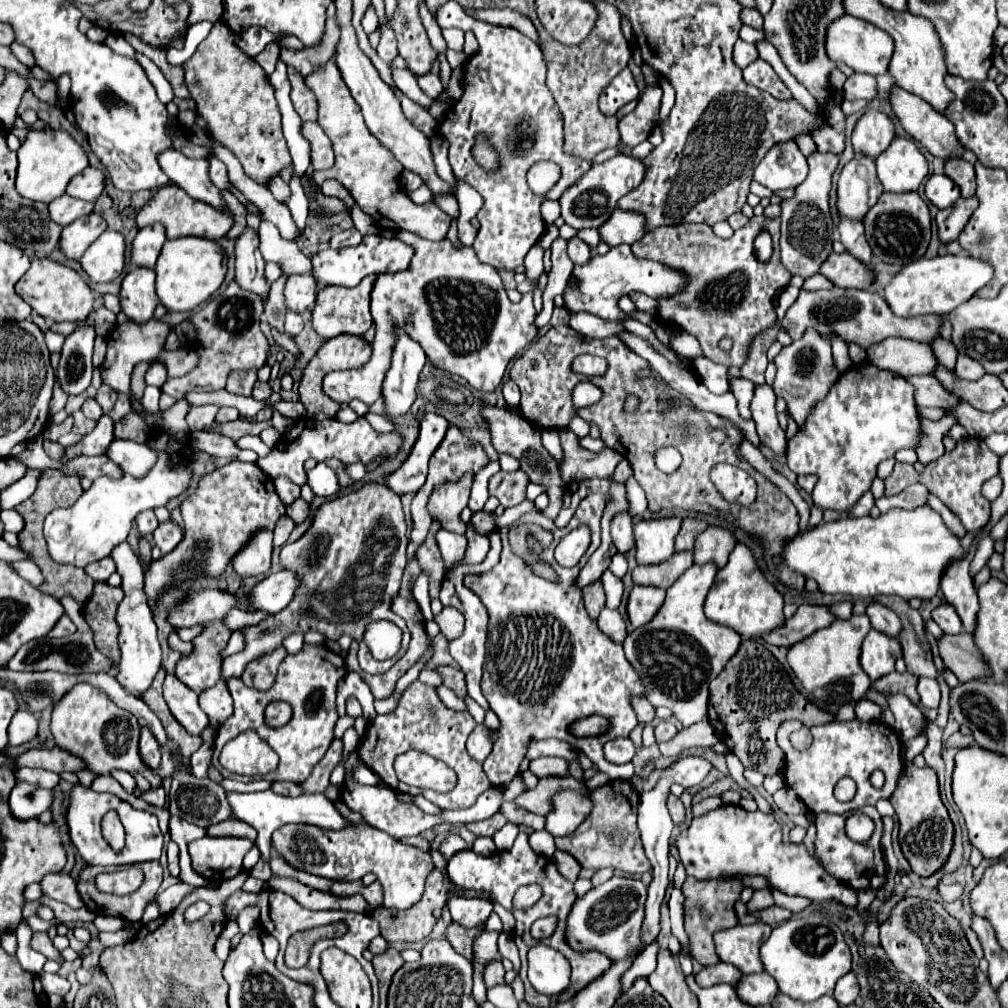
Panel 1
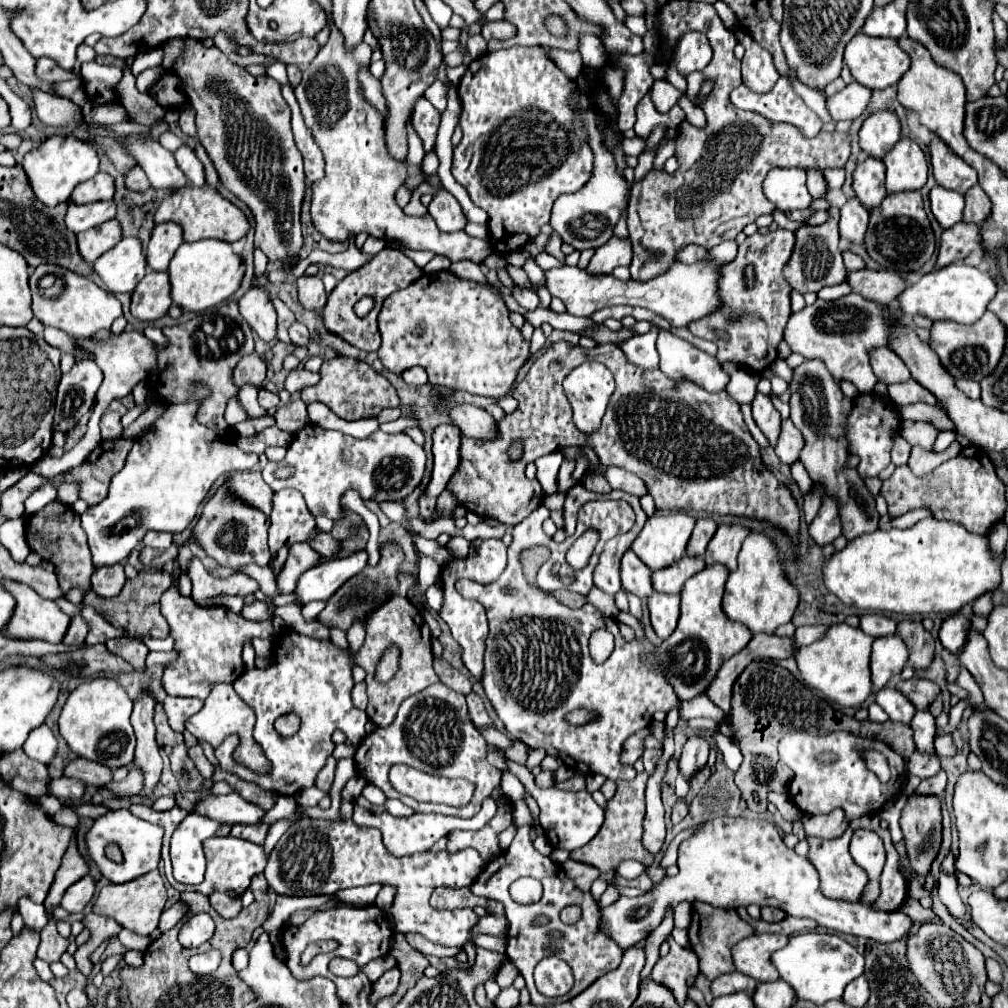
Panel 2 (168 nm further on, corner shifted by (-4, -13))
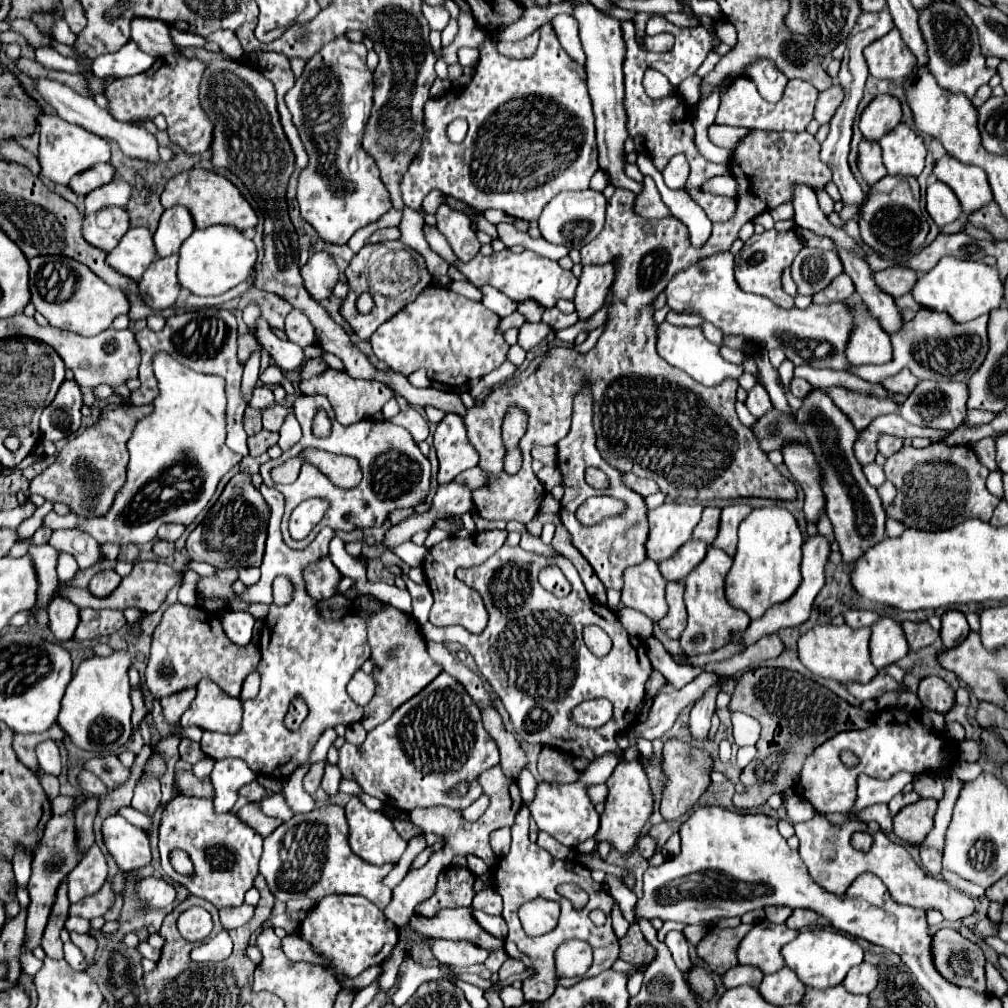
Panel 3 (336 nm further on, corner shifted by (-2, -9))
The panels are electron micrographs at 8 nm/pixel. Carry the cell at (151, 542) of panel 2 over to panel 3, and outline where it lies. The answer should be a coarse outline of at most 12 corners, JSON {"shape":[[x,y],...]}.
{"shape":[[185,525],[159,527],[159,539],[177,541]]}

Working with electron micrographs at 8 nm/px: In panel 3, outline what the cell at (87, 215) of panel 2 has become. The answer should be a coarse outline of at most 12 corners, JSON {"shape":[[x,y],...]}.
{"shape":[[115,179],[85,195],[85,213],[125,207],[131,185]]}

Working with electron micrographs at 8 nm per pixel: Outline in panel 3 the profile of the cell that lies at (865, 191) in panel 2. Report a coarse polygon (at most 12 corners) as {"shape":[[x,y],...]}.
{"shape":[[861,139],[857,165],[869,185],[887,175],[877,141]]}

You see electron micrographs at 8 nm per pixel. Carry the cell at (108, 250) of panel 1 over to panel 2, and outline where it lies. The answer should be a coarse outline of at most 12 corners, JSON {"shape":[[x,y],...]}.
{"shape":[[121,239],[93,263],[111,293],[143,279],[141,243]]}

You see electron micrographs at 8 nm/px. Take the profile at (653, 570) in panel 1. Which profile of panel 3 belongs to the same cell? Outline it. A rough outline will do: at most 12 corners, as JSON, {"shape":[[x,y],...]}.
{"shape":[[691,539],[659,571],[667,581],[683,583],[703,561],[707,543]]}

